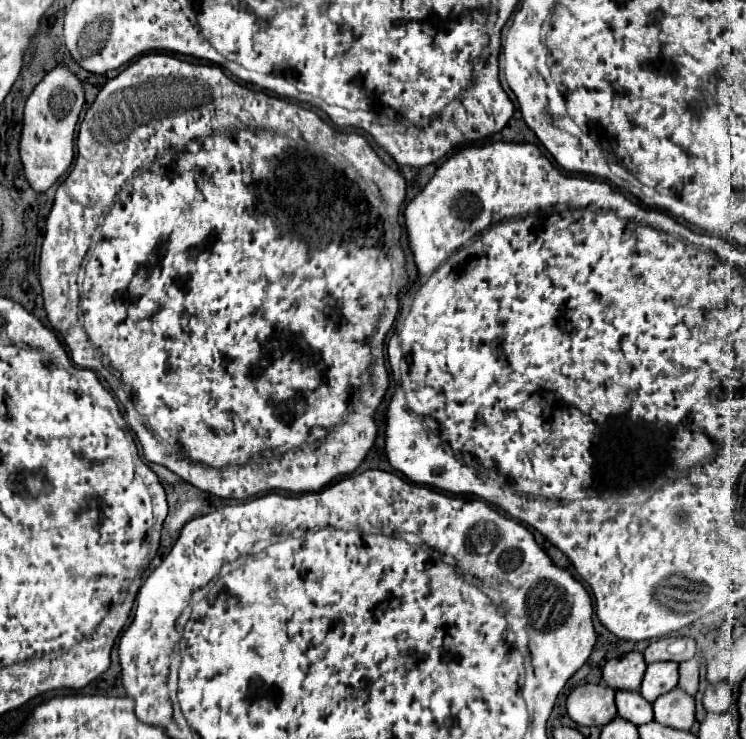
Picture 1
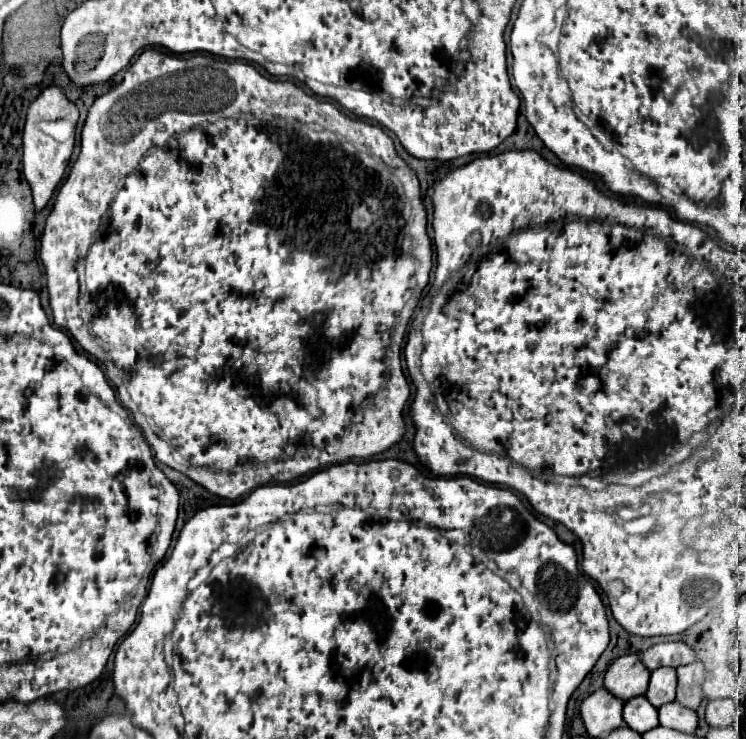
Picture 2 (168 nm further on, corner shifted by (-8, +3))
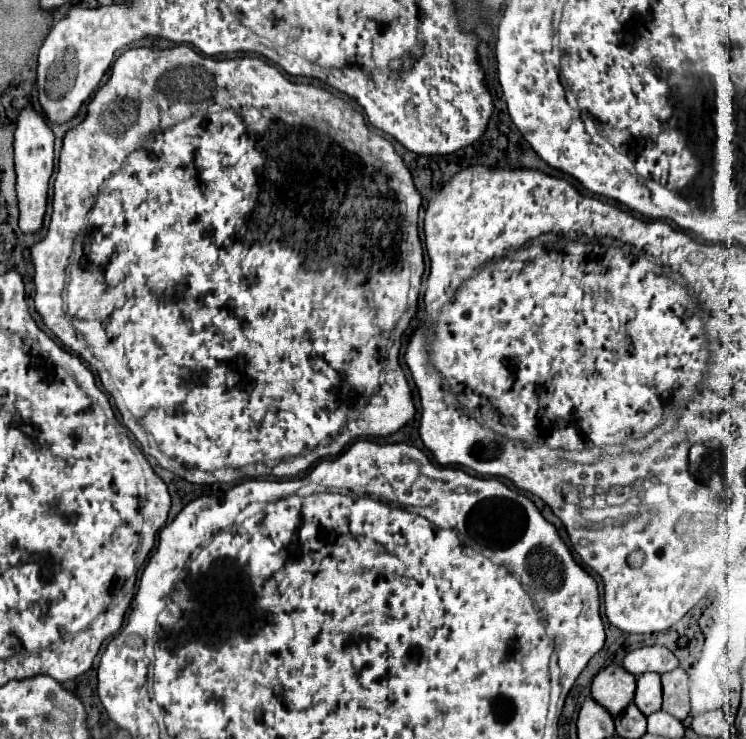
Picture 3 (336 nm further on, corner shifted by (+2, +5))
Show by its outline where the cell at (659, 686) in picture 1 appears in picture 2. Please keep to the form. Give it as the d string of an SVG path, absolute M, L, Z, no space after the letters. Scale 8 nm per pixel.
M662 666L656 668L650 676L650 686L646 692L646 698L650 700L652 706L660 708L662 704L668 704L676 696L676 668L672 666Z

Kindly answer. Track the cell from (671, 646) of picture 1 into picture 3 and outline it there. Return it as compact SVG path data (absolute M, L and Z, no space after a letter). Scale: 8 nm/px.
M646 646L646 648L638 648L632 650L630 654L626 654L622 666L626 672L640 676L644 672L656 672L656 674L666 674L674 670L674 662L676 656L662 648L662 646Z

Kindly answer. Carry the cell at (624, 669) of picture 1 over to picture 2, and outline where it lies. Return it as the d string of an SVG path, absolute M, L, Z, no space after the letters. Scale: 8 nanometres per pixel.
M626 654L614 660L606 672L604 688L622 700L646 694L650 670L636 654Z

